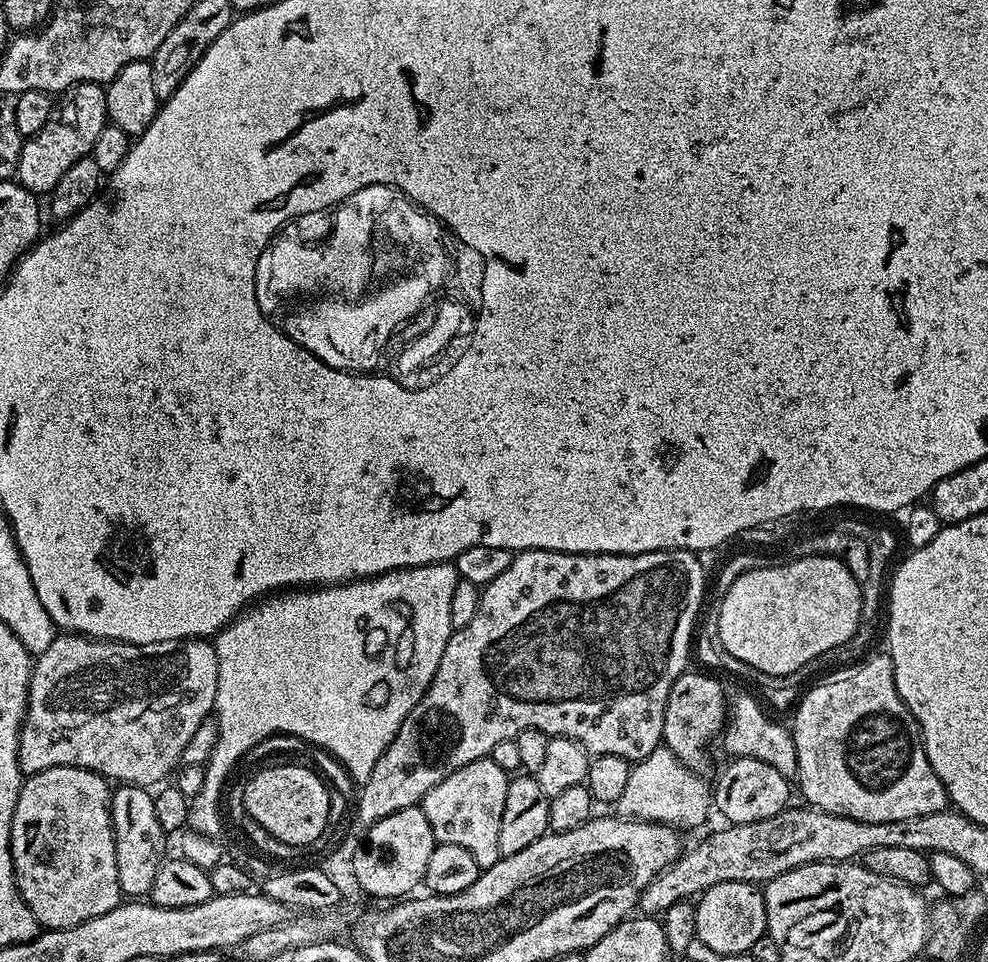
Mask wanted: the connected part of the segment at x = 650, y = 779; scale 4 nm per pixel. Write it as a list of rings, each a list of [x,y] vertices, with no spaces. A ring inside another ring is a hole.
[[[663,746],[656,748],[646,758],[635,761],[630,770],[630,778],[626,782],[626,790],[622,790],[622,798],[618,798],[614,808],[621,817],[630,820],[649,820],[651,824],[671,824],[677,829],[700,828],[714,812],[714,792],[706,781],[700,777],[699,771],[686,767],[674,753]]]

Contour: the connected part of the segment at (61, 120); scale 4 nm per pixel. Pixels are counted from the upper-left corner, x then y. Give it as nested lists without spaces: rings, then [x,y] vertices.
[[[75,84],[73,88],[59,93],[50,118],[46,118],[46,126],[21,143],[15,179],[26,190],[51,194],[54,186],[58,186],[58,178],[62,178],[62,174],[66,174],[74,162],[83,156],[91,156],[92,147],[98,142],[98,134],[102,134],[107,123],[106,91],[101,85]]]

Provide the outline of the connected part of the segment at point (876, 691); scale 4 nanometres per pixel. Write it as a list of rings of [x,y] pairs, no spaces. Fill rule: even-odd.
[[[887,654],[871,656],[837,680],[813,683],[795,705],[796,717],[790,723],[798,750],[795,783],[800,783],[800,792],[811,807],[862,822],[898,822],[945,811],[950,804],[948,795],[938,774],[934,774],[934,766],[930,766],[926,758],[920,725],[898,694],[892,657]]]

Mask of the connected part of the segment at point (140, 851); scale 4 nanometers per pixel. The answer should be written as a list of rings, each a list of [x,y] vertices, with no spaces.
[[[120,784],[112,794],[112,829],[116,835],[118,882],[128,898],[144,898],[154,886],[154,878],[166,859],[169,837],[154,815],[153,793],[134,784]]]

